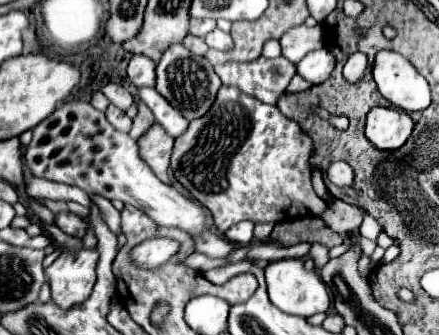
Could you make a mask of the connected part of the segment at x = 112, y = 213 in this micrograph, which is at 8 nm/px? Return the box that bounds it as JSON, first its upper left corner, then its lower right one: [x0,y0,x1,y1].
[91,196,121,236]

